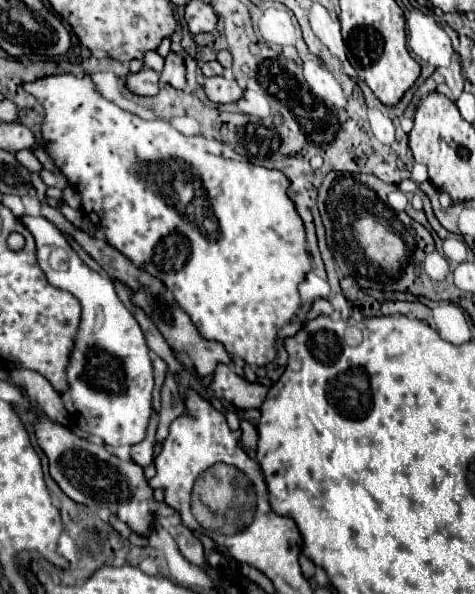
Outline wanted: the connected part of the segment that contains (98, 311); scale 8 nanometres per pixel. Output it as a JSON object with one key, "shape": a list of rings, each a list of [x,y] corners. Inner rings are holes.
{"shape":[[[24,216],[20,220],[36,238],[38,264],[44,270],[48,282],[74,294],[82,304],[82,320],[68,366],[70,390],[62,394],[66,410],[70,412],[76,426],[92,436],[102,438],[108,446],[132,446],[142,442],[152,414],[154,368],[146,338],[136,318],[118,298],[114,282],[108,276],[90,270],[50,220],[44,216]],[[58,252],[64,252],[66,258],[56,258]]]}

